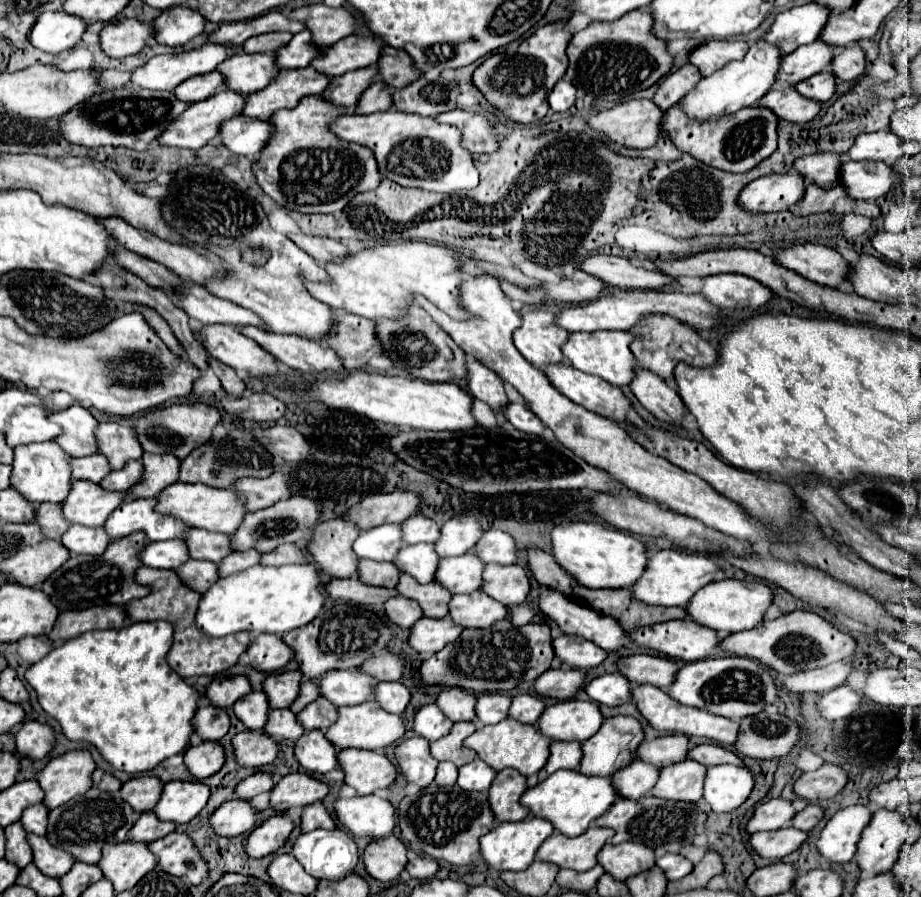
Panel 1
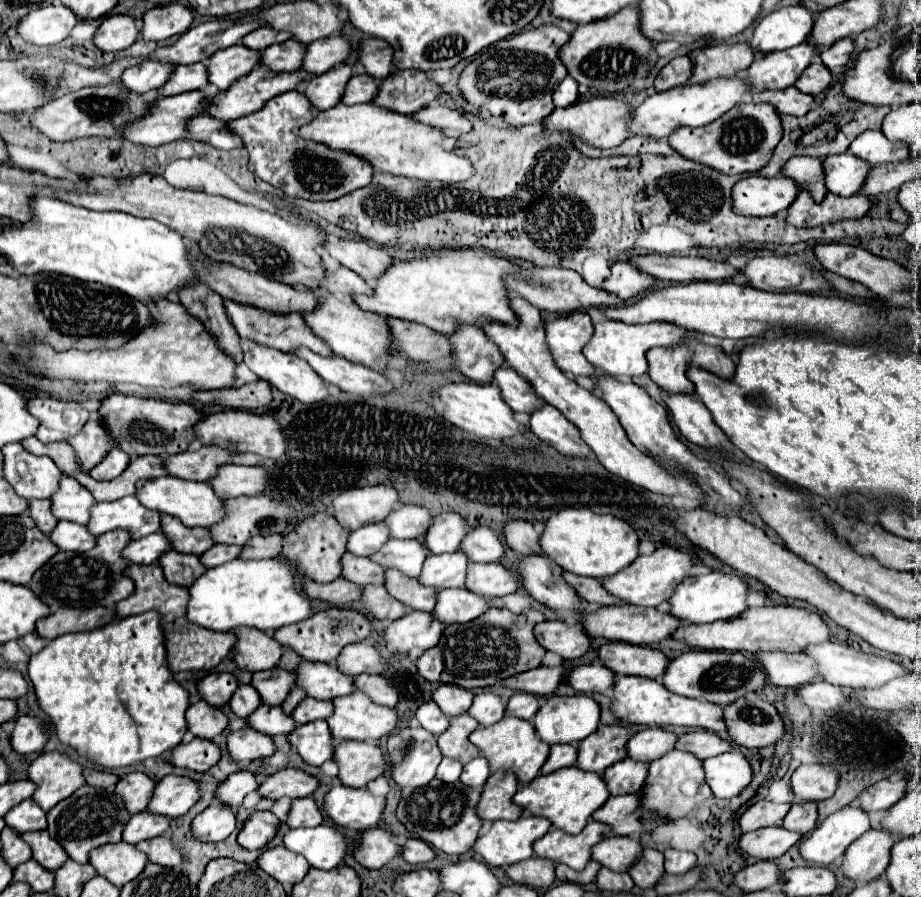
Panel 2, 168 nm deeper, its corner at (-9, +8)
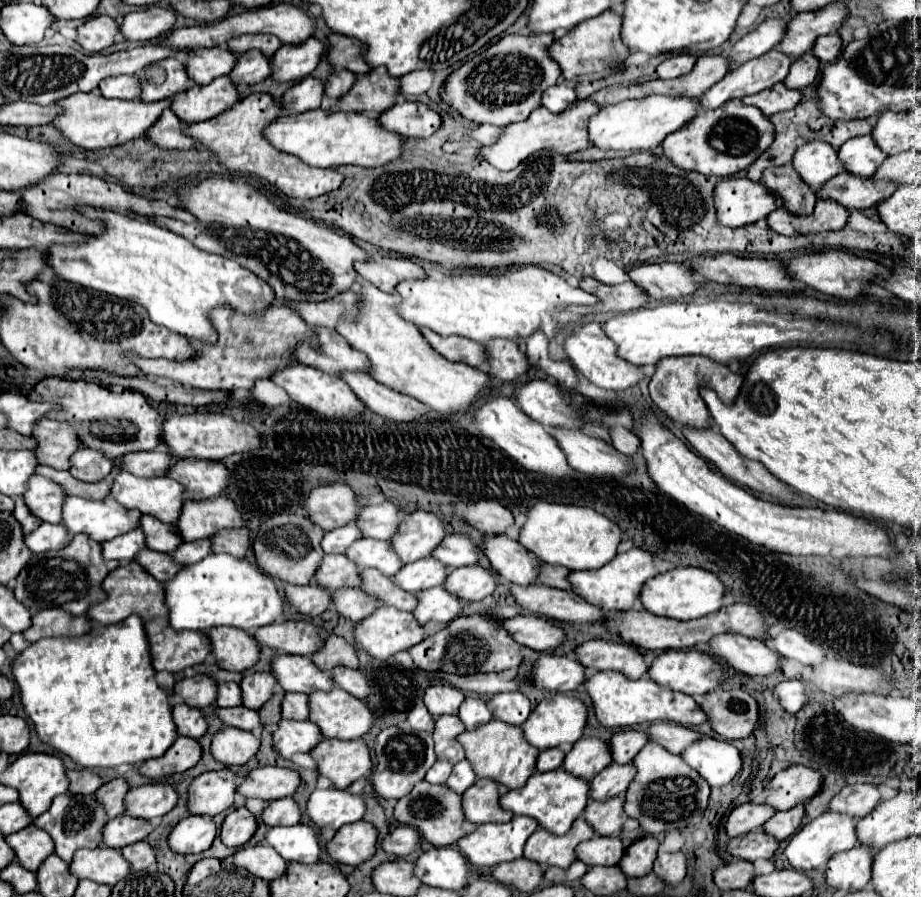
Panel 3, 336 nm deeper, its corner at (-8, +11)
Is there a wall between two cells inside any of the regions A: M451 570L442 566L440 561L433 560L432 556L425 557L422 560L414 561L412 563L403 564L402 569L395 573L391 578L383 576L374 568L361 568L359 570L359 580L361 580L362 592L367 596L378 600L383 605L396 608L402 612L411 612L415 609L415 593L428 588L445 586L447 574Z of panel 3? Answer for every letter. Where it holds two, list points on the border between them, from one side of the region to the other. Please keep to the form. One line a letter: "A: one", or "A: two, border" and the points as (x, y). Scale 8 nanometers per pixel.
A: two, border (391, 578), (390, 581), (396, 586), (414, 594)

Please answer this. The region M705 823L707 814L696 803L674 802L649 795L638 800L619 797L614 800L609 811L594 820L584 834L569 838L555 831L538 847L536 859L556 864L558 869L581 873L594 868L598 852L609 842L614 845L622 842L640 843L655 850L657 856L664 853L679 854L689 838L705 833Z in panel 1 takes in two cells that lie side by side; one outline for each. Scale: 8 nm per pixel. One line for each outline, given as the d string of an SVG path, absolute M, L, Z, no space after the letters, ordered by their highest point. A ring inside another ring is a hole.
M647 795L638 800L619 797L609 811L594 820L593 825L612 829L615 834L610 843L614 845L622 842L640 843L655 850L659 856L664 853L679 854L689 838L705 833L705 823L707 814L696 803L674 802Z
M590 825L589 828L573 838L555 831L538 847L536 859L556 864L558 869L587 872L597 863L597 854L611 841L614 832L610 828Z

